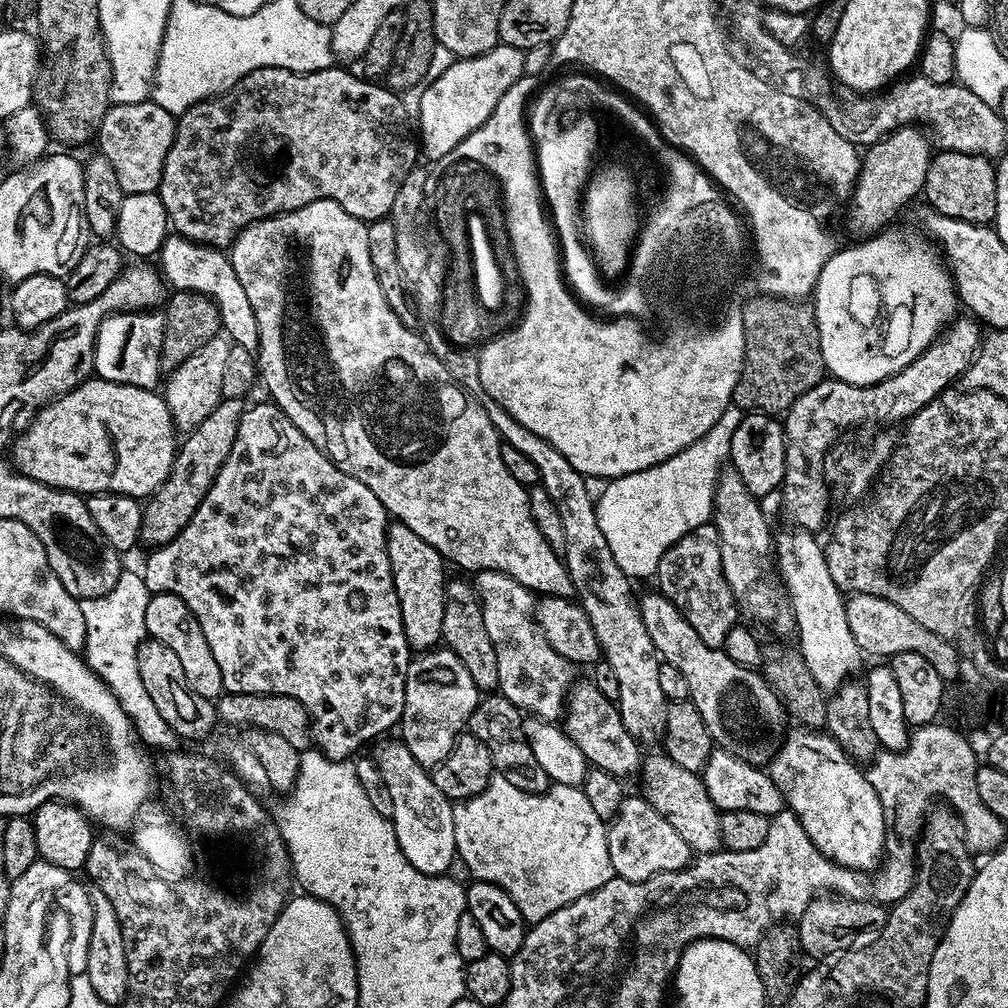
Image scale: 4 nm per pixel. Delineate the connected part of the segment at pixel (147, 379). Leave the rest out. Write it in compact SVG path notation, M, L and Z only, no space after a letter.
M160 310L114 312L100 323L96 335L94 372L99 379L155 389L161 383L160 356L164 337L164 313Z

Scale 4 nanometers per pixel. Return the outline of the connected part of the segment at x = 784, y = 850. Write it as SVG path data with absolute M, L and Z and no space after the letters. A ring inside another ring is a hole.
M787 808L781 809L779 814L769 819L766 838L760 846L764 850L757 852L754 849L754 854L732 851L728 860L746 860L746 864L766 862L764 866L774 868L774 882L778 882L778 888L782 890L782 893L776 895L776 912L784 912L784 920L799 919L812 900L830 891L843 899L874 899L877 903L893 904L901 901L910 892L916 880L915 857L911 853L898 857L889 855L874 875L836 864L814 846L800 819ZM756 856L760 856L760 860L756 860Z

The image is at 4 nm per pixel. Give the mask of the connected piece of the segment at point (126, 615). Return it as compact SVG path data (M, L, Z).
M125 569L121 571L111 591L98 598L81 600L80 609L86 623L86 642L82 650L85 663L115 694L120 708L129 716L137 735L149 747L158 746L166 750L177 745L177 734L158 714L138 671L137 646L148 636L145 614L151 595L142 574Z

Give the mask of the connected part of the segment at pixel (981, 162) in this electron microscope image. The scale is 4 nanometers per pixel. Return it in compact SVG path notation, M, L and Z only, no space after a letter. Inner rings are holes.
M937 151L926 170L923 199L928 199L927 207L933 212L971 224L991 225L996 219L996 170L997 165L987 156Z

